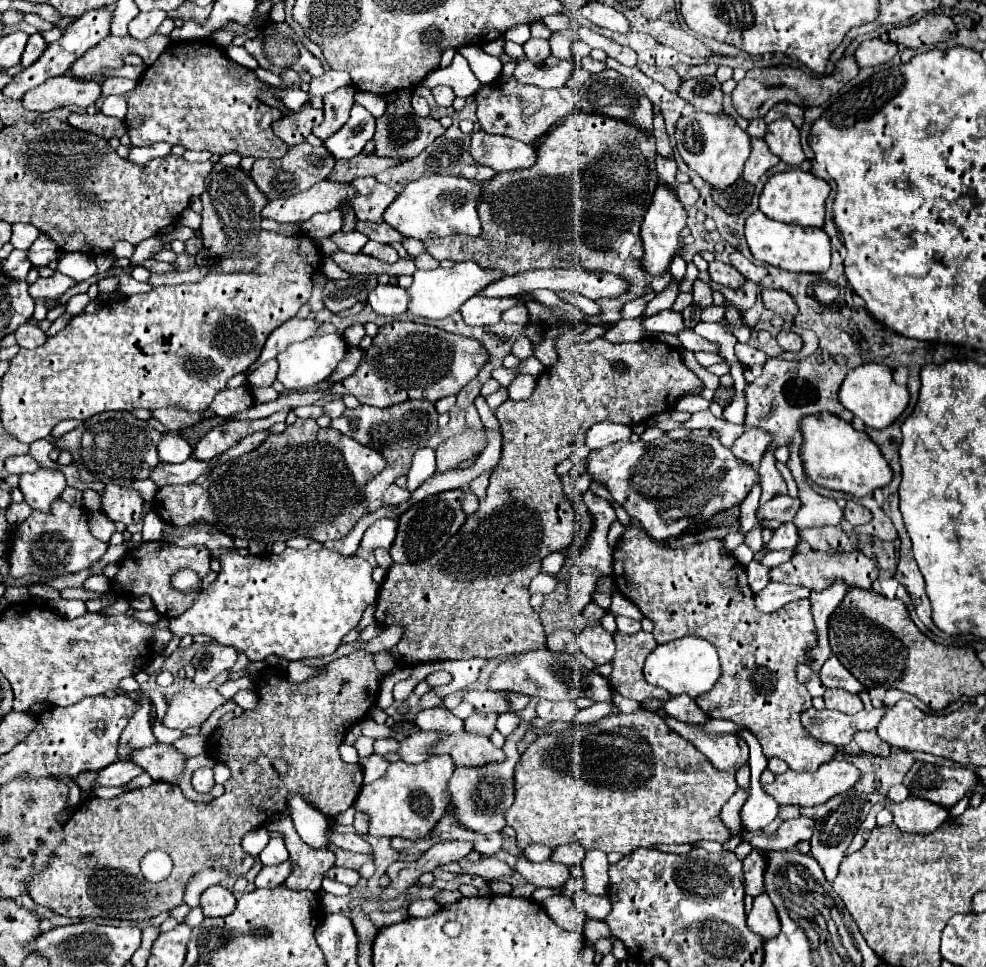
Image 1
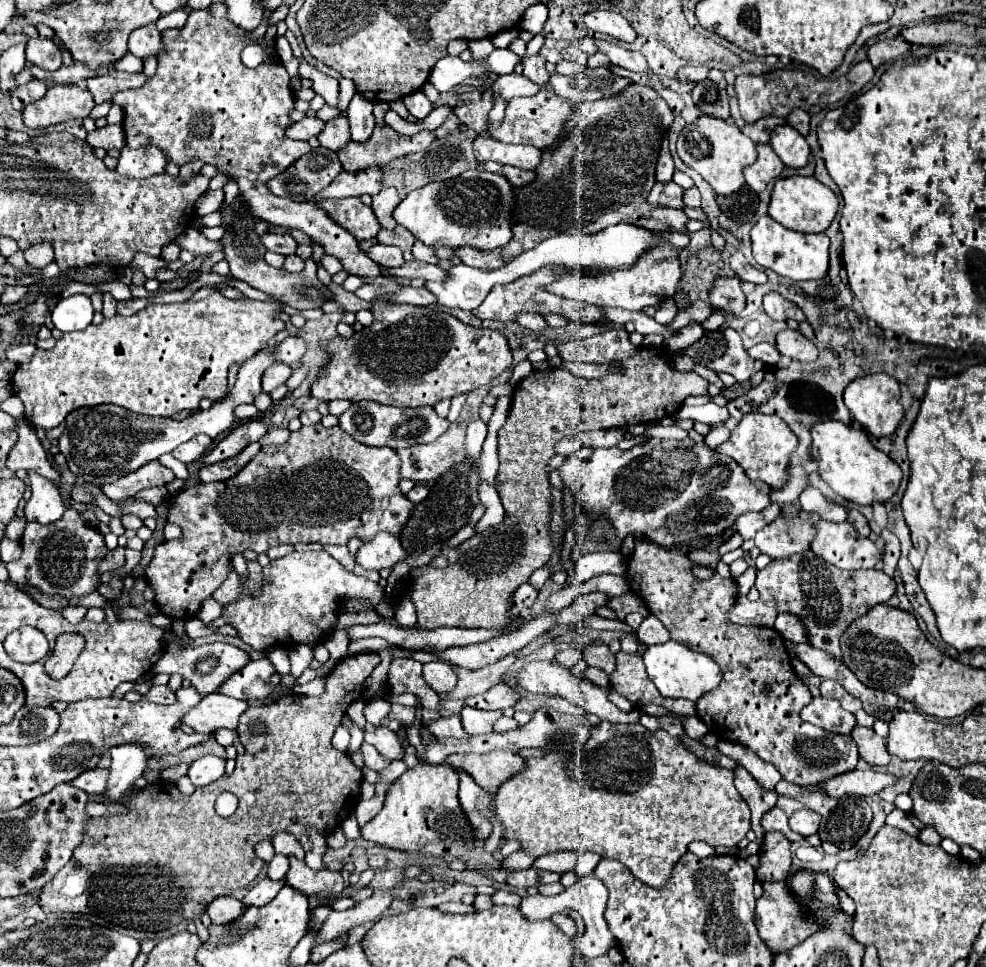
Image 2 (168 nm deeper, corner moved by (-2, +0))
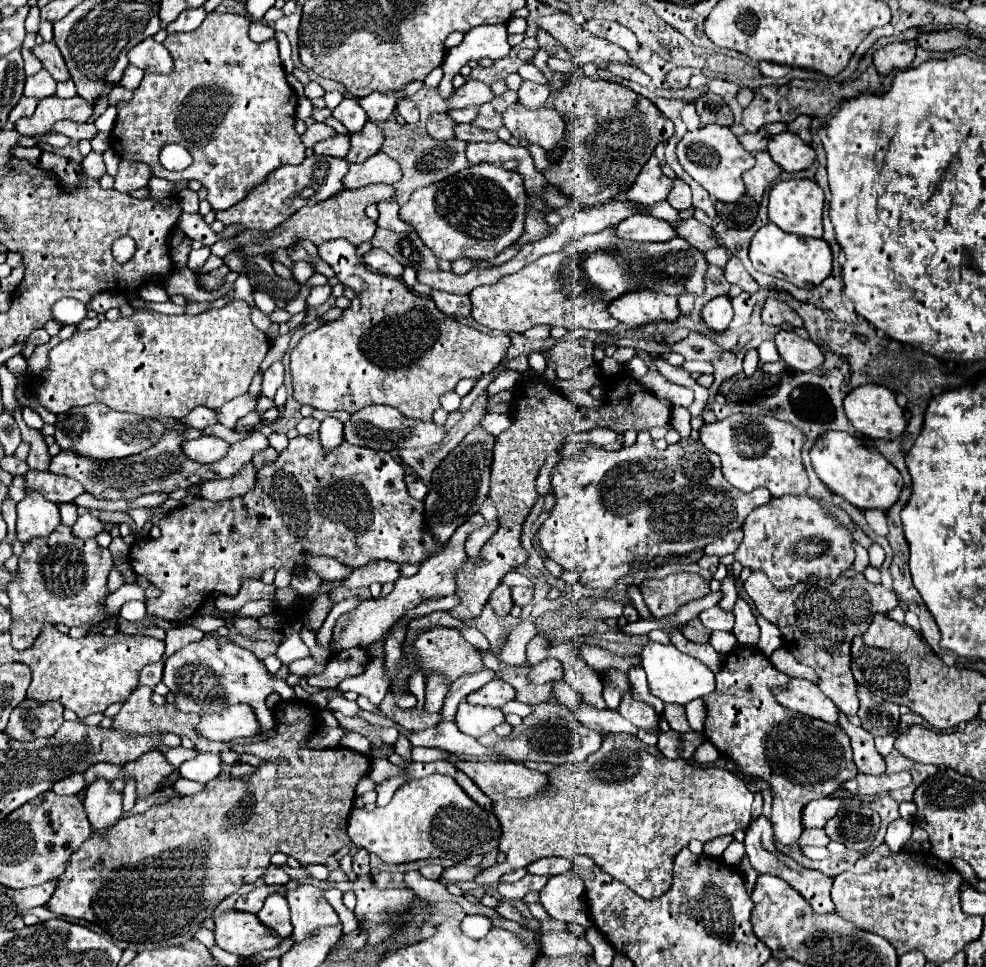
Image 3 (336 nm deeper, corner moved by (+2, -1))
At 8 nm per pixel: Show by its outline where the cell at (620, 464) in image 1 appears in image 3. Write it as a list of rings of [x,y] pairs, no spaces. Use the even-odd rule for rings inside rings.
[[[640,430],[632,446],[618,452],[606,452],[596,448],[576,450],[566,460],[558,462],[552,470],[552,490],[556,506],[550,518],[538,530],[538,542],[542,550],[558,562],[564,570],[574,570],[586,588],[612,588],[612,584],[632,572],[628,566],[634,558],[654,558],[666,554],[686,554],[696,548],[704,548],[712,540],[742,526],[746,516],[772,500],[766,488],[756,488],[748,494],[736,490],[724,480],[720,458],[708,452],[694,440],[680,440],[666,450],[658,450],[648,430]]]

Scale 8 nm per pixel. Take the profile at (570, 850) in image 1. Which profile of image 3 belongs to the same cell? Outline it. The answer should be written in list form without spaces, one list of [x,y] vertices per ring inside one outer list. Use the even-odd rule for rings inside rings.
[[[540,858],[532,862],[526,870],[530,874],[540,874],[540,876],[556,876],[556,874],[566,874],[572,868],[572,860],[568,858]]]

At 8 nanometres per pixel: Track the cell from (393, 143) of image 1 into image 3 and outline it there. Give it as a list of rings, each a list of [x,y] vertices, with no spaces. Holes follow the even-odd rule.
[[[456,124],[454,136],[464,142],[496,142],[496,132],[488,132],[482,128],[476,128],[474,124]]]

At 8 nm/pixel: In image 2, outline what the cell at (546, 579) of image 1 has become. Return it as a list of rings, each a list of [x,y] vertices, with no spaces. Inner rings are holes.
[[[524,583],[524,585],[520,585],[516,591],[514,591],[514,595],[512,595],[512,613],[514,615],[520,615],[520,611],[522,609],[526,609],[526,607],[530,607],[532,603],[534,603],[534,599],[536,599],[536,595],[538,595],[538,589],[536,587],[532,587],[530,583]]]

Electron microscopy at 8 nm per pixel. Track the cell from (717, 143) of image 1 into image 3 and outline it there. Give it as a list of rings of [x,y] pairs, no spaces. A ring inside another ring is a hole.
[[[706,124],[698,130],[686,132],[676,146],[676,154],[680,166],[720,202],[736,202],[744,194],[742,172],[754,166],[754,156],[744,150],[732,130],[718,124]]]

